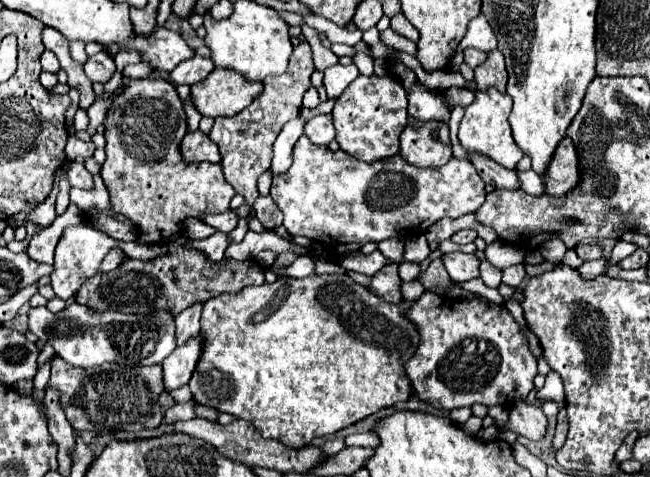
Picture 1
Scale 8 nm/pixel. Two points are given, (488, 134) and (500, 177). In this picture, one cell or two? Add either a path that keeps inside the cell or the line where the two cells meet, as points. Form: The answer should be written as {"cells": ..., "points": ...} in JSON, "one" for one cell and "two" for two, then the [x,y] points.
{"cells":"two","points":[[468,152],[482,154],[494,160],[497,164],[503,165],[505,168],[516,169]]}

